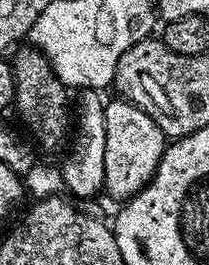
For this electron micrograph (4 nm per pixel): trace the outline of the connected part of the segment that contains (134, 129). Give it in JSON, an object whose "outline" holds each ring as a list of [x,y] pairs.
{"outline":[[[108,101],[103,107],[105,112],[105,180],[103,181],[103,190],[109,197],[116,198],[116,203],[122,204],[147,187],[149,180],[161,164],[161,156],[167,151],[169,139],[161,132],[161,128],[157,128],[153,119],[145,112],[141,112],[141,108],[137,108],[132,102],[114,101]]]}

